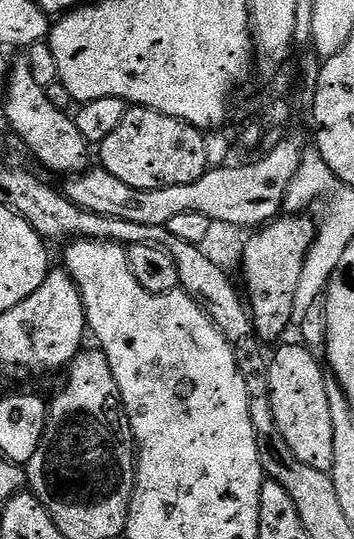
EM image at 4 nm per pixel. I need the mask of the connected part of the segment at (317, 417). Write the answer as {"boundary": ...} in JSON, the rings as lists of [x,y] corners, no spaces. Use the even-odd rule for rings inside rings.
{"boundary":[[[283,342],[278,345],[274,349],[275,357],[272,355],[269,360],[269,367],[267,370],[267,381],[269,382],[269,394],[271,395],[271,405],[273,406],[273,418],[277,418],[277,430],[281,434],[281,438],[285,438],[285,442],[289,442],[289,450],[293,450],[293,454],[297,454],[297,458],[301,458],[301,462],[305,462],[305,466],[313,466],[313,470],[321,470],[322,472],[330,472],[331,467],[333,466],[333,417],[329,414],[329,390],[325,390],[325,382],[327,381],[328,377],[323,373],[324,365],[321,363],[319,365],[319,360],[317,357],[314,356],[313,353],[310,352],[307,348],[302,348],[299,344],[287,344],[288,342]]]}

